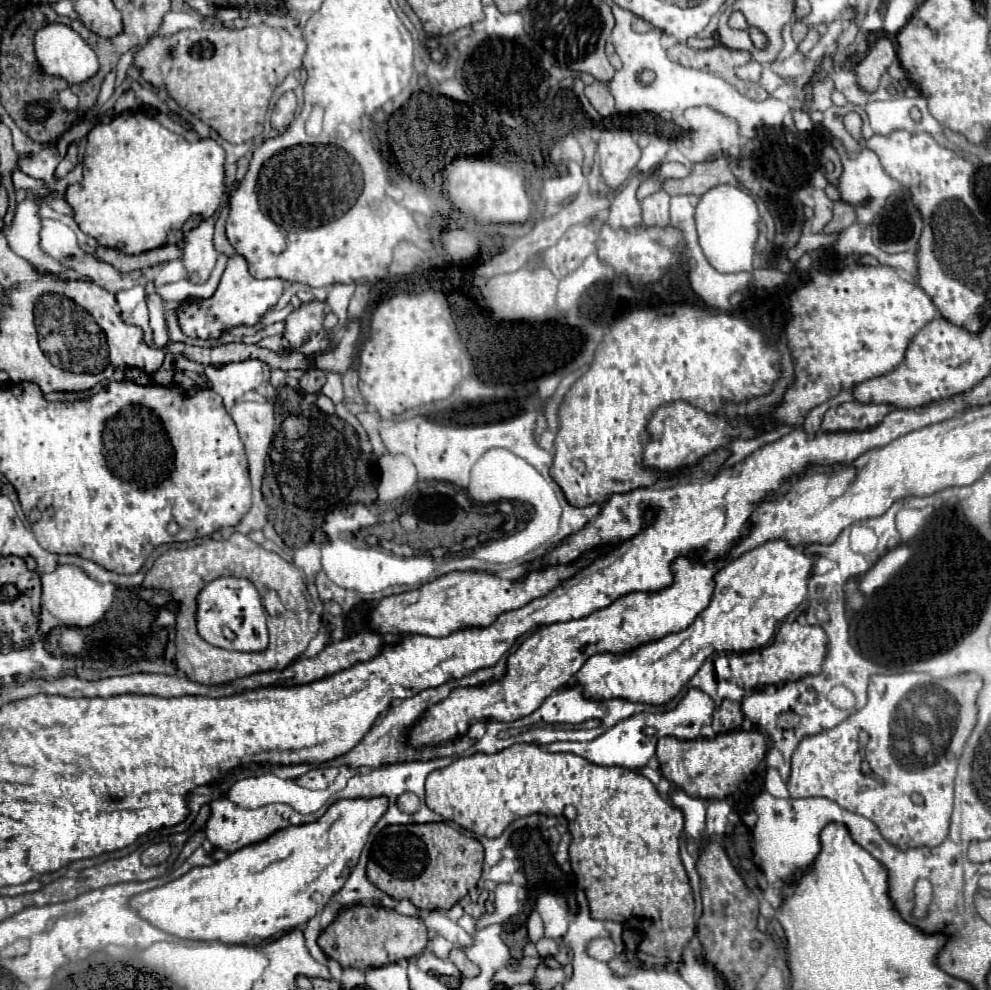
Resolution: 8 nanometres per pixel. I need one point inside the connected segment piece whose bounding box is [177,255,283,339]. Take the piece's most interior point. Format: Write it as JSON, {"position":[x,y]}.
{"position":[240,299]}

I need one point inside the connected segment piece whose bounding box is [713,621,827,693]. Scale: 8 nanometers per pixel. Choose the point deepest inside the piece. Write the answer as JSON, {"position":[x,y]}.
{"position":[798,650]}

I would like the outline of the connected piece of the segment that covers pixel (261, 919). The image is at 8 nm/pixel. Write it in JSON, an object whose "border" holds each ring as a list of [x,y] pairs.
{"border":[[[385,797],[341,799],[333,803],[319,821],[281,829],[261,843],[247,845],[227,855],[227,859],[223,861],[207,867],[195,867],[179,879],[173,879],[157,889],[139,893],[137,897],[133,897],[133,901],[129,901],[129,905],[133,905],[133,911],[141,919],[149,921],[153,927],[181,939],[219,941],[227,945],[263,943],[277,933],[287,933],[305,925],[329,903],[331,895],[345,885],[349,873],[359,861],[359,853],[369,837],[369,831],[375,827],[385,811]]]}

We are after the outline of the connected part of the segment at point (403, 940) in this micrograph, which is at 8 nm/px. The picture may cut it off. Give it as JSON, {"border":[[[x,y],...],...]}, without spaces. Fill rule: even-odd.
{"border":[[[353,905],[339,911],[335,921],[323,929],[319,937],[319,947],[327,957],[335,959],[341,967],[369,969],[381,967],[391,961],[409,959],[421,953],[427,945],[427,929],[419,917],[407,917],[393,909],[375,907],[375,905]]]}

